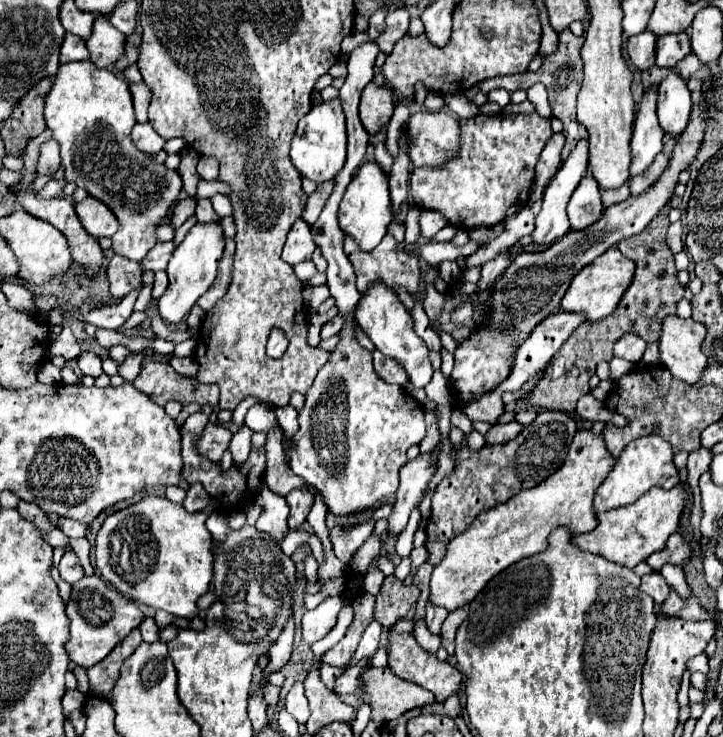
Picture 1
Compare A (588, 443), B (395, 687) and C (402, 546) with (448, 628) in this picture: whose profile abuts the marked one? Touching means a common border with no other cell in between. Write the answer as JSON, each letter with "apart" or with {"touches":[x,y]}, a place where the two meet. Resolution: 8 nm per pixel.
{"A":{"touches":[458,608]},"B":"apart","C":"apart"}

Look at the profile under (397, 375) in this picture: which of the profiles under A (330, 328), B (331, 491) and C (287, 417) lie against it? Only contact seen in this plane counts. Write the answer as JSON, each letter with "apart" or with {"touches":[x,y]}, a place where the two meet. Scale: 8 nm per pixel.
{"A":"apart","B":{"touches":[380,376]},"C":"apart"}

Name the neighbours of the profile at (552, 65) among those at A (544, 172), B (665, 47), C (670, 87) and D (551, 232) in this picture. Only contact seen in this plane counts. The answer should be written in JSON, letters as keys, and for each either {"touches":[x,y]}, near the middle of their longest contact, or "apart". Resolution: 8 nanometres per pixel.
{"A":{"touches":[563,145]},"B":"apart","C":"apart","D":{"touches":[574,146]}}

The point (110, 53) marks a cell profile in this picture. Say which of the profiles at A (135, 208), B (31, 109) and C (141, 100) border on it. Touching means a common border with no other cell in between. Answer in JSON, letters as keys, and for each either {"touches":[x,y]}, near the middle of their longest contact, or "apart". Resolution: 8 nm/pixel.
{"A":{"touches":[95,65]},"B":"apart","C":"apart"}

